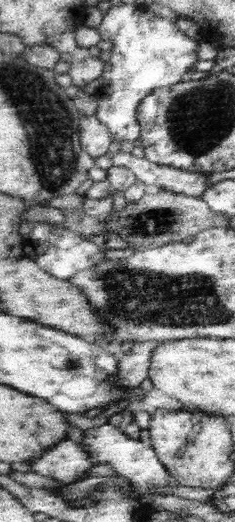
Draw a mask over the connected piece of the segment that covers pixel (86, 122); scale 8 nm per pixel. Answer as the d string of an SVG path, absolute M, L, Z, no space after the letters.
M96 114L82 115L79 134L82 147L94 159L107 154L112 142L111 133Z

